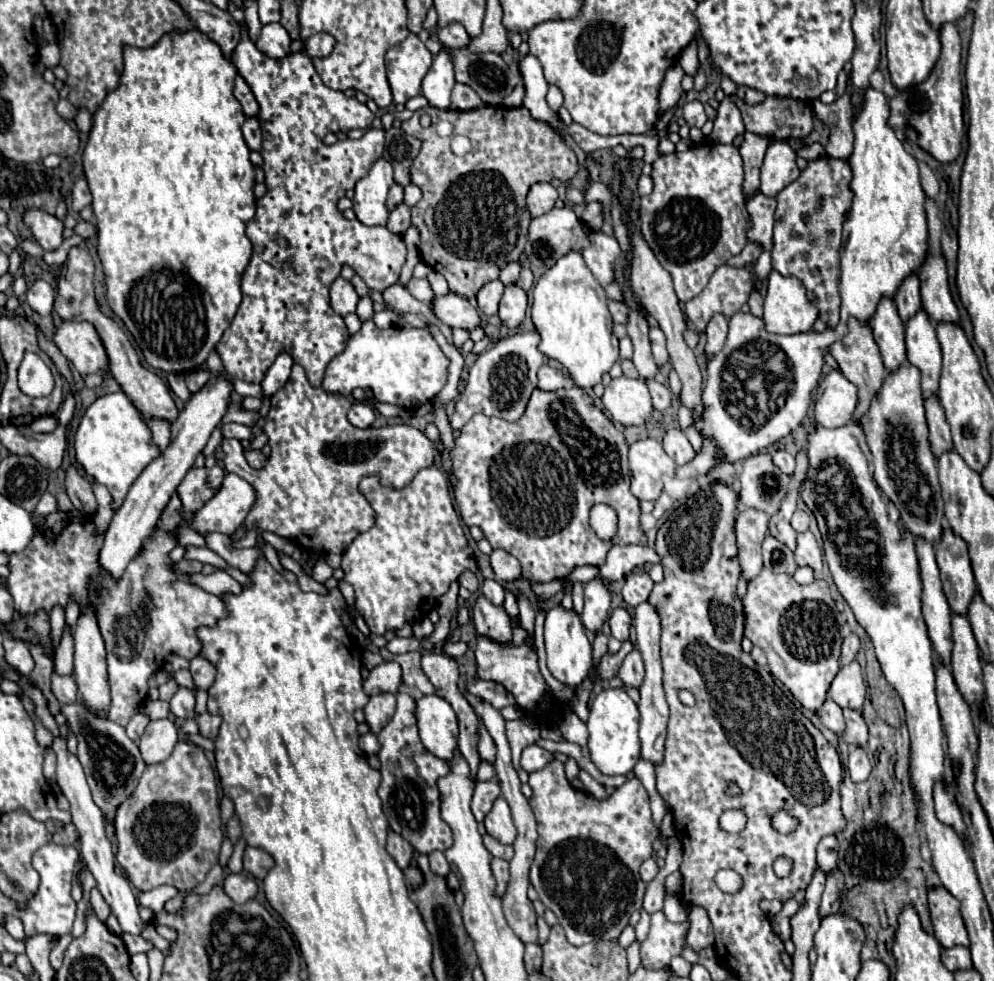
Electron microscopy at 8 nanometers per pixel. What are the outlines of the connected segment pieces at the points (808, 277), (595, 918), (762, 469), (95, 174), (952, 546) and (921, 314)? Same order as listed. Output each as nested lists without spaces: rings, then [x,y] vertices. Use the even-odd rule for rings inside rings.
[[[820,157],[808,161],[800,177],[776,195],[776,223],[774,223],[774,247],[772,247],[772,269],[784,277],[796,277],[804,283],[808,301],[818,309],[818,317],[826,327],[836,327],[840,321],[840,299],[838,299],[838,249],[842,243],[842,223],[852,207],[852,169],[848,161],[834,157]]]
[[[552,761],[548,767],[530,773],[528,785],[534,791],[530,805],[536,815],[540,837],[540,847],[536,849],[536,859],[530,869],[530,883],[538,891],[538,897],[548,909],[554,911],[572,945],[584,945],[596,939],[618,939],[622,929],[628,925],[630,915],[642,907],[646,883],[640,879],[638,869],[642,861],[652,857],[652,843],[658,839],[644,785],[634,777],[618,787],[610,797],[598,801],[568,783],[560,761]]]
[[[752,455],[744,459],[742,473],[738,477],[738,497],[750,509],[776,515],[786,497],[788,483],[790,477],[772,463],[770,455]]]
[[[200,31],[164,35],[158,41],[158,45],[150,49],[124,47],[124,73],[120,77],[120,85],[104,99],[100,109],[94,113],[94,125],[82,157],[84,175],[92,193],[92,209],[96,215],[98,257],[106,275],[108,305],[132,333],[146,363],[166,373],[186,373],[198,369],[208,359],[210,351],[216,347],[222,333],[230,327],[242,301],[240,281],[252,257],[252,243],[246,237],[246,223],[254,217],[256,199],[252,193],[254,165],[248,157],[250,149],[242,137],[242,123],[246,117],[240,103],[232,95],[236,73],[236,67],[224,57],[220,47]]]
[[[946,527],[934,545],[944,595],[954,613],[966,613],[972,595],[976,593],[976,581],[970,567],[968,543],[960,539],[950,527]]]
[[[920,309],[906,321],[906,351],[908,361],[922,373],[924,397],[938,393],[938,379],[942,369],[942,351],[936,339],[936,331],[928,313]]]

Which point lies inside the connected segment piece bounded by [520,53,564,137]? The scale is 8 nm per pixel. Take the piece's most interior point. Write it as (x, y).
(535, 99)

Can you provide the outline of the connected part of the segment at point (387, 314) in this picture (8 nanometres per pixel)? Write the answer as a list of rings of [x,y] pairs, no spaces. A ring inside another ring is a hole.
[[[384,309],[380,313],[374,313],[374,323],[380,327],[380,329],[386,329],[386,327],[394,327],[394,325],[400,325],[400,317],[396,311],[390,311],[390,309]]]

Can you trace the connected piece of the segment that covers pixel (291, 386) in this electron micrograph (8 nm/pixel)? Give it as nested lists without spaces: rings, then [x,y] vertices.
[[[300,365],[292,367],[292,375],[286,381],[286,385],[272,395],[272,407],[266,417],[264,433],[268,435],[268,443],[272,447],[266,467],[252,469],[248,463],[224,463],[228,473],[240,475],[256,491],[256,501],[246,521],[242,523],[246,531],[252,529],[270,531],[318,555],[344,553],[348,545],[354,541],[354,537],[368,531],[376,521],[374,509],[358,491],[358,481],[364,475],[378,473],[384,485],[402,489],[412,483],[414,475],[420,469],[434,465],[434,459],[440,453],[438,449],[432,449],[432,441],[420,429],[404,423],[380,429],[352,427],[352,423],[346,417],[346,403],[350,401],[340,393],[326,393],[322,387],[312,387]]]

